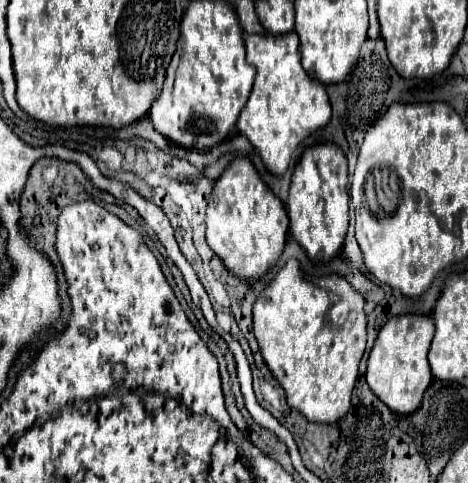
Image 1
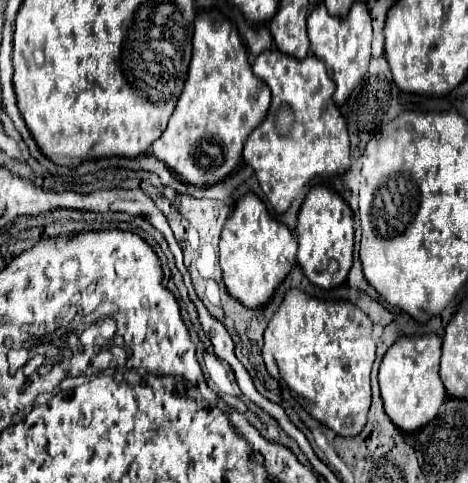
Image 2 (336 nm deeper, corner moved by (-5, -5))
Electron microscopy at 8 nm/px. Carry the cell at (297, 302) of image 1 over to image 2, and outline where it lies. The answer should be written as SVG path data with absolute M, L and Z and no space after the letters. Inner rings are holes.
M289 289L265 329L263 359L271 377L283 379L289 389L299 393L303 407L313 419L343 437L355 437L363 431L371 405L369 375L375 361L375 341L373 323L359 307L347 301L319 301L301 289Z

